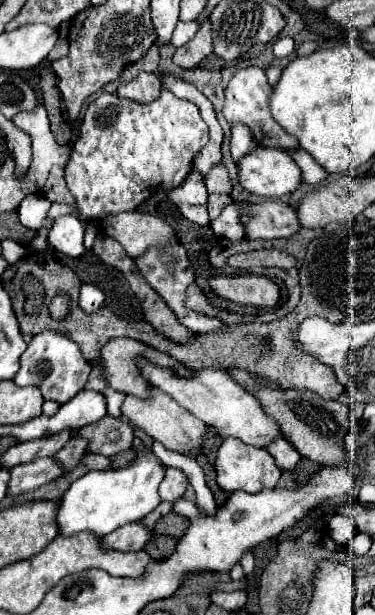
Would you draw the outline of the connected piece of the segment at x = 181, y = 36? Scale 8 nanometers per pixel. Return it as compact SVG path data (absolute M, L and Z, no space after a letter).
M178 22L174 36L172 36L172 44L176 48L183 46L186 42L194 38L194 34L198 32L200 24L198 22Z

